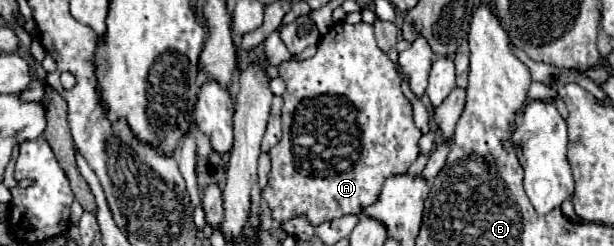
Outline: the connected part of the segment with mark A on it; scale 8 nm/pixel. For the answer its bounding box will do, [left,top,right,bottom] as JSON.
[265,22,421,226]

